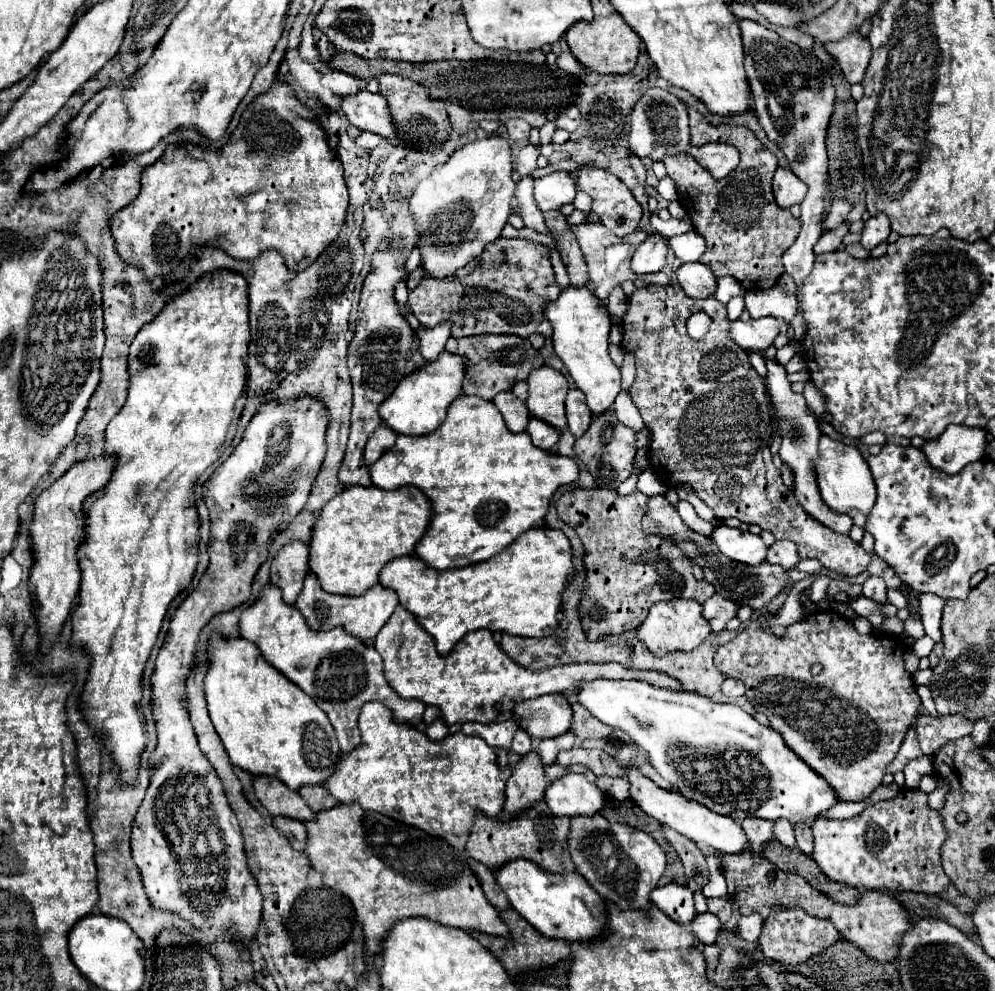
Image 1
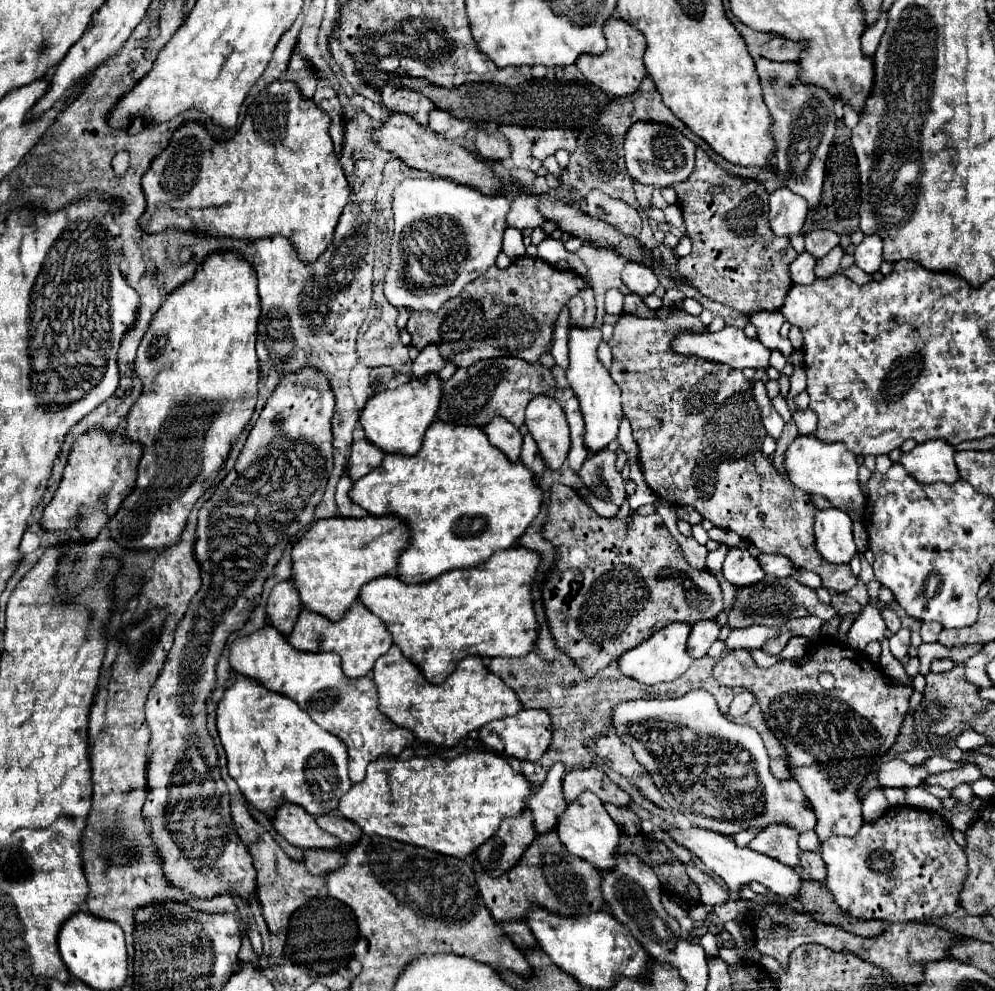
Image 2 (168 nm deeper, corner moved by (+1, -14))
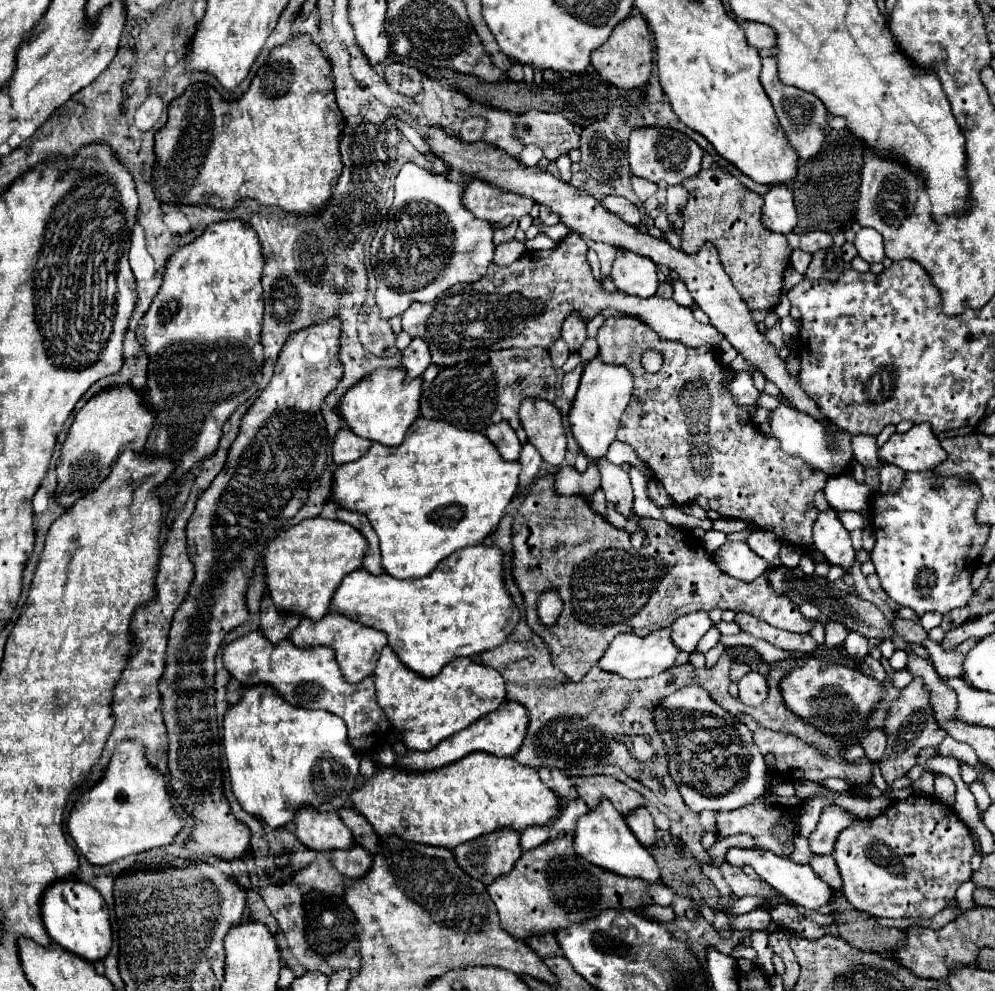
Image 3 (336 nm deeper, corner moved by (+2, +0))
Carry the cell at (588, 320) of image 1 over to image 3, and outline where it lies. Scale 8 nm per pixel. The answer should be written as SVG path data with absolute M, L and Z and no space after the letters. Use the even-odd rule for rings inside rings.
M600 354L594 356L584 366L580 388L572 402L568 420L570 420L570 428L572 428L572 434L574 434L580 450L588 458L598 460L598 458L606 456L610 442L616 438L616 428L618 428L620 416L624 414L624 410L630 402L630 394L632 394L632 374L626 368L616 368L612 364L604 364L604 360L600 360Z

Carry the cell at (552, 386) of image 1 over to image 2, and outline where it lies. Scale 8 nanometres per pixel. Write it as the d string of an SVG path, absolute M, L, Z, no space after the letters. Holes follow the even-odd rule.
M537 396L529 402L525 414L525 426L537 448L543 462L551 470L559 470L569 454L569 426L567 418L555 398Z

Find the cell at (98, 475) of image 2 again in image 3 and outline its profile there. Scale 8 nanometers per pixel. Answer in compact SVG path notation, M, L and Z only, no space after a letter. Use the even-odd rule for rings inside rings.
M108 388L96 396L92 396L76 414L66 442L62 446L62 456L56 466L58 474L58 486L56 486L56 498L76 498L74 494L82 492L88 494L90 486L94 482L102 482L118 456L130 448L132 452L142 452L146 438L152 430L154 416L150 414L150 408L142 402L140 394L132 388Z

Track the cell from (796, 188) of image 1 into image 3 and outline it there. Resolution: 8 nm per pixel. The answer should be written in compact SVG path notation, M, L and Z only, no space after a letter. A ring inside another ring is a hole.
M774 184L768 190L762 206L762 222L774 232L788 234L794 230L798 214L794 206L794 192L788 184Z

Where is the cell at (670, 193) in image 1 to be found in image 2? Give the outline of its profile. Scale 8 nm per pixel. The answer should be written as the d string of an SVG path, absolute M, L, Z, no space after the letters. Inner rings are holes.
M673 204L673 206L669 206L669 208L665 208L665 220L669 222L669 224L673 224L677 230L683 230L685 228L685 224L683 224L683 216L681 216L681 210Z

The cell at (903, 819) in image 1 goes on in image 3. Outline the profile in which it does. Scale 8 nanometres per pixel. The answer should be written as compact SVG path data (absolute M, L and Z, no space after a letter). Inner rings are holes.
M910 794L906 800L892 800L892 804L880 816L860 820L860 824L848 826L836 838L836 848L832 852L840 868L844 896L856 910L868 912L874 918L936 916L942 908L952 904L958 886L970 880L972 854L974 844L966 824L954 814L950 806L922 794Z

